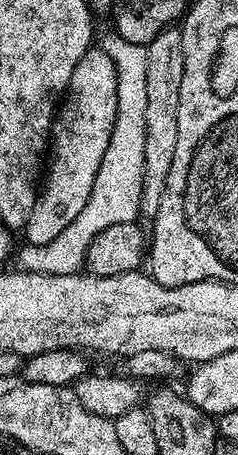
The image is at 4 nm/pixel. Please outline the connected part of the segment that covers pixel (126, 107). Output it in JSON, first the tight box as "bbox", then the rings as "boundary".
{"bbox":[19,36,146,276],"boundary":[[[111,36],[102,42],[104,49],[114,60],[118,76],[118,116],[114,122],[114,132],[110,134],[110,145],[106,147],[106,156],[102,156],[102,165],[98,167],[98,177],[94,180],[94,189],[90,200],[82,207],[82,212],[50,244],[19,247],[19,269],[30,272],[42,272],[50,276],[79,274],[85,269],[88,249],[94,244],[98,232],[106,232],[110,224],[126,224],[141,217],[142,180],[146,164],[146,56],[143,46],[132,46],[119,36]]]}

